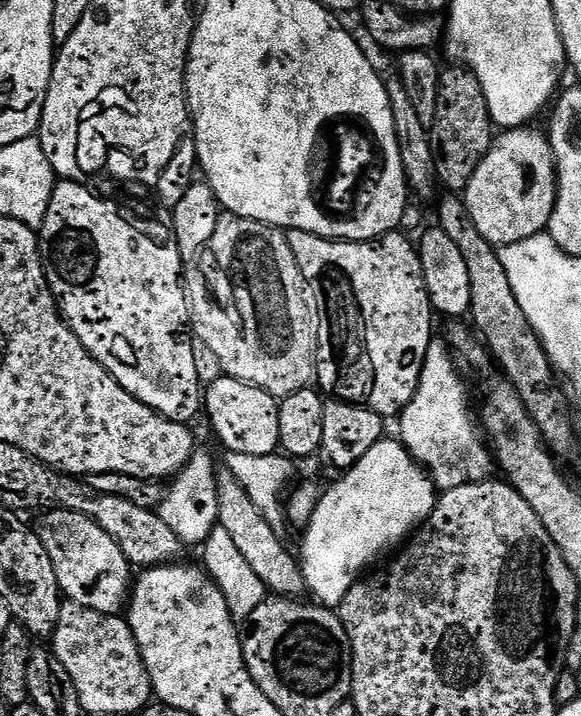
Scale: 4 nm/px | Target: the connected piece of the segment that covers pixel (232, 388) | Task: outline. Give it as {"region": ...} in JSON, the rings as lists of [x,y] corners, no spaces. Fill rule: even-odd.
{"region":[[[217,375],[212,385],[202,392],[202,404],[206,416],[212,419],[220,440],[229,448],[228,452],[238,455],[270,455],[280,448],[279,408],[277,397],[253,384],[242,382],[233,376]]]}

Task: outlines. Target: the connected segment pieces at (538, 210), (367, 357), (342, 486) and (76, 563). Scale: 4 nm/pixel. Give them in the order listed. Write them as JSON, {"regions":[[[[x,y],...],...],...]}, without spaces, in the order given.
{"regions":[[[[521,126],[501,131],[493,139],[478,170],[474,170],[474,178],[470,178],[462,193],[462,201],[471,227],[476,229],[480,239],[487,241],[489,245],[501,246],[522,242],[523,239],[543,233],[555,208],[556,192],[556,161],[552,156],[549,137],[543,131],[535,132],[532,126]]],[[[297,228],[291,229],[287,233],[288,245],[292,251],[292,257],[296,263],[291,271],[293,279],[300,278],[304,280],[304,290],[300,294],[303,301],[313,318],[313,324],[317,326],[318,338],[316,339],[319,351],[329,356],[329,360],[325,362],[324,376],[328,380],[372,380],[372,401],[370,407],[373,412],[385,418],[399,417],[403,407],[412,398],[413,392],[416,391],[416,381],[420,374],[420,365],[423,361],[424,354],[428,350],[428,345],[433,343],[432,336],[432,318],[434,311],[431,300],[428,297],[427,286],[424,284],[422,262],[420,261],[420,253],[414,247],[414,244],[407,240],[404,236],[396,236],[400,234],[389,234],[374,240],[324,240],[320,236],[314,235],[312,232],[303,232]]],[[[396,438],[379,440],[354,467],[341,476],[344,477],[325,496],[323,493],[317,499],[316,508],[303,529],[304,545],[298,551],[298,563],[304,571],[307,591],[313,592],[317,596],[315,599],[324,606],[340,605],[361,573],[373,567],[371,564],[379,558],[380,552],[387,548],[395,549],[401,542],[407,541],[428,519],[438,503],[437,489],[427,471],[413,460]]],[[[67,510],[49,512],[52,513],[45,518],[44,525],[39,525],[38,531],[46,546],[46,554],[50,554],[50,562],[54,562],[54,574],[58,578],[61,593],[78,606],[98,610],[107,616],[121,615],[130,600],[130,589],[134,584],[134,568],[128,563],[126,554],[122,554],[118,542],[114,542],[114,538],[110,538],[110,534],[106,534],[106,530],[102,530],[102,526],[98,526],[98,522],[94,522],[86,514]]]]}

